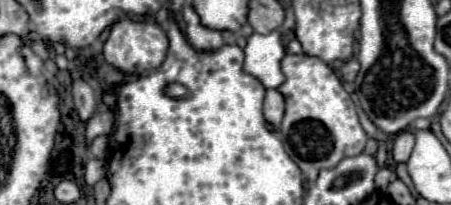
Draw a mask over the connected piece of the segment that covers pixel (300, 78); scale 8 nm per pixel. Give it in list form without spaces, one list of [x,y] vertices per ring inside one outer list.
[[[287,54],[281,60],[281,70],[287,78],[279,86],[279,92],[285,96],[285,118],[281,124],[283,146],[305,178],[315,182],[319,170],[335,168],[343,158],[359,156],[365,150],[367,134],[341,78],[323,60],[307,54]]]

